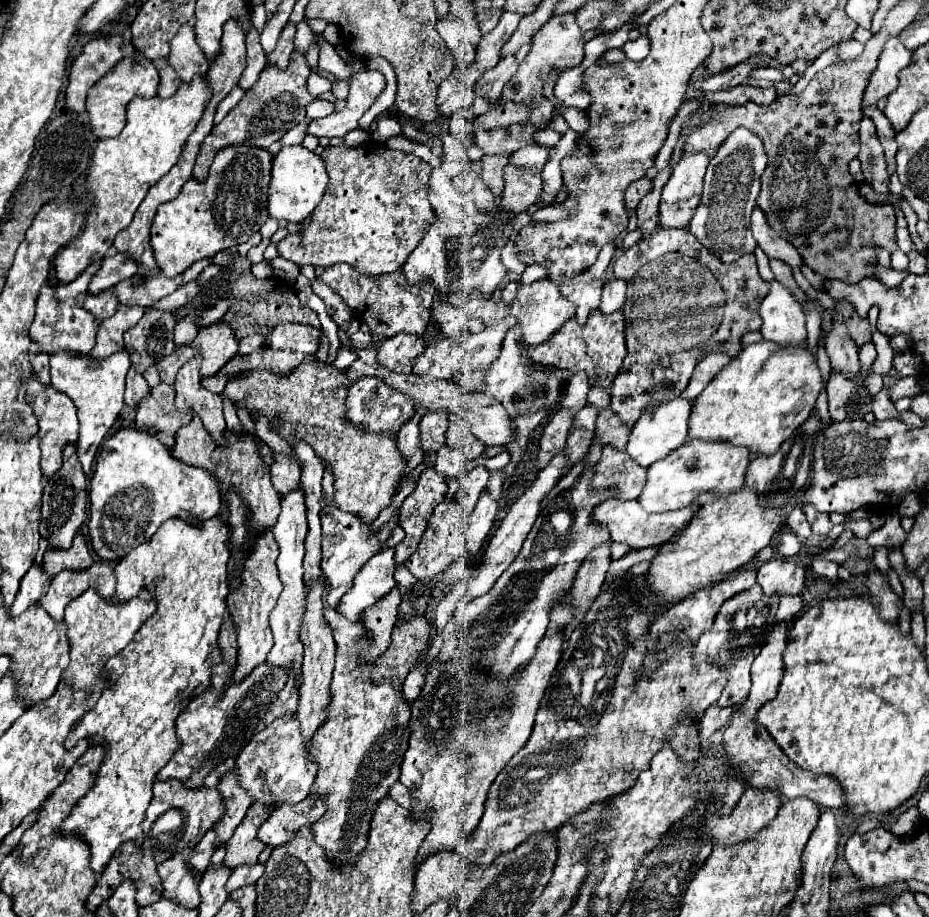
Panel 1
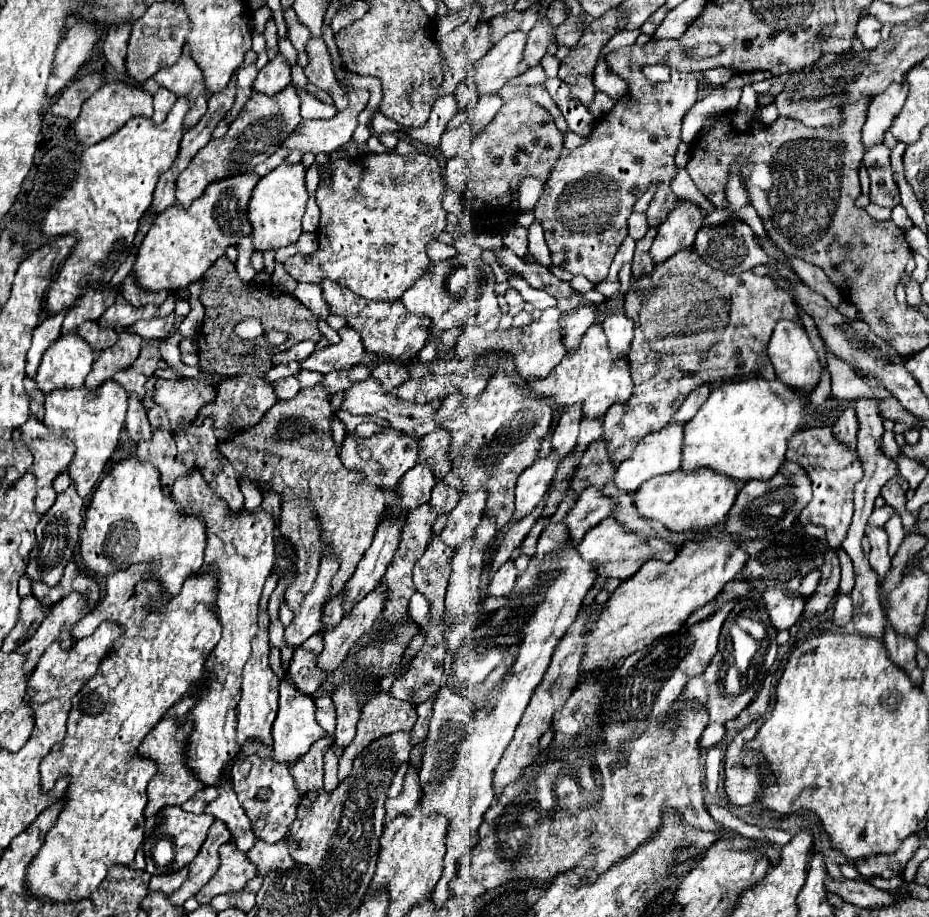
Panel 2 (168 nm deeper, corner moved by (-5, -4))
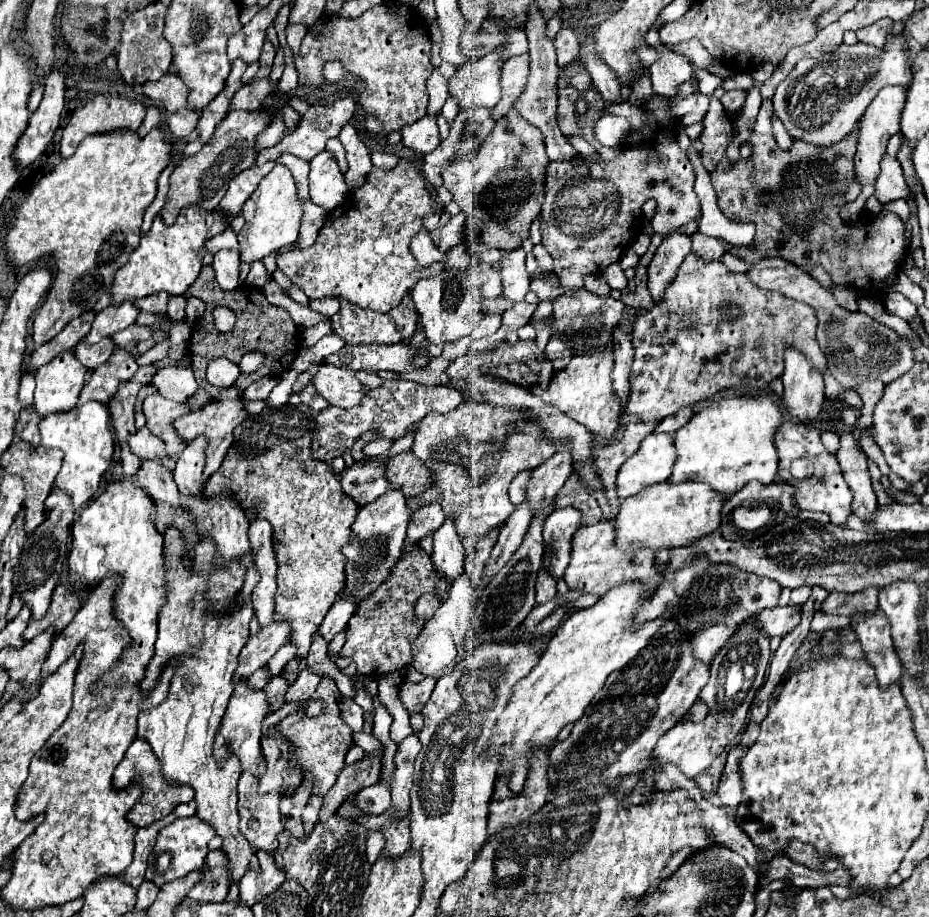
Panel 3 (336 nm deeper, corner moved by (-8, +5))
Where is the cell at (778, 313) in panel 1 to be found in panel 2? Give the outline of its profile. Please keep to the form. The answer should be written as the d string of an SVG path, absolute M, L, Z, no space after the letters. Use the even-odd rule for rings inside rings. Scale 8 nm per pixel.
M779 321L775 327L775 333L769 341L767 351L769 351L769 359L775 367L777 377L783 379L783 383L787 383L787 387L801 391L801 393L811 393L817 387L823 369L821 369L815 349L811 347L811 341L809 341L805 329L797 327L793 321Z

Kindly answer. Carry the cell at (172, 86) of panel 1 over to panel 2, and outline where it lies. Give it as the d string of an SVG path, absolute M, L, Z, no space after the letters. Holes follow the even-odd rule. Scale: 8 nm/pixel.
M159 87L157 93L155 93L155 99L153 99L153 109L155 109L155 113L153 113L151 121L153 121L153 123L161 123L161 121L167 117L167 113L169 113L169 109L173 107L175 101L177 101L175 93L169 93L169 91L165 91L165 89Z

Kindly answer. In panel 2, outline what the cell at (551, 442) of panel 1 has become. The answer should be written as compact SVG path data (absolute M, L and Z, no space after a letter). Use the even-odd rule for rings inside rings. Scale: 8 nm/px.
M549 453L545 459L537 459L529 469L525 469L519 475L517 489L515 489L515 513L513 513L513 523L519 523L535 503L545 495L557 467L561 463L561 457L555 453Z

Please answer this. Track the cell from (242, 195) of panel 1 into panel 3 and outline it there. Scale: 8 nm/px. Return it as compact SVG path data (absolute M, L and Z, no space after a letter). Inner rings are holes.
M198 204L184 206L180 210L178 220L172 226L166 226L158 214L150 232L142 236L140 244L134 248L128 262L122 268L118 268L118 274L114 274L114 286L110 290L114 304L144 298L160 290L166 290L168 294L184 294L202 270L206 240L224 232L228 228L228 222L230 218L222 210L204 210Z

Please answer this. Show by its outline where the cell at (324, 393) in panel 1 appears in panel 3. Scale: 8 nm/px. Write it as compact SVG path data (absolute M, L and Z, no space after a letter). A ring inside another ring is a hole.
M308 404L266 408L238 426L236 444L206 482L206 496L230 490L242 502L248 518L270 520L280 542L274 550L278 560L274 620L290 622L290 642L298 646L300 658L308 654L314 632L346 586L348 560L342 548L354 542L350 526L360 510L354 498L342 490L332 464L312 458L314 428L316 414Z

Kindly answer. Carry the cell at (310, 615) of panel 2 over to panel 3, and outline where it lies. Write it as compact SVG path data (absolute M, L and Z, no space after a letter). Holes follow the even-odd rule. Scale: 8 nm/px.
M278 620L278 622L262 628L260 634L250 636L246 646L240 652L240 664L238 664L234 682L250 676L260 666L264 666L276 654L276 650L288 642L290 634L292 634L290 624L286 620Z

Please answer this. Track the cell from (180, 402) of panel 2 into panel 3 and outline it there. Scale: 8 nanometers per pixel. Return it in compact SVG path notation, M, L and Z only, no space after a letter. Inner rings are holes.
M154 392L144 400L146 426L150 426L150 430L154 430L154 434L158 434L166 442L168 456L178 456L188 444L174 428L174 420L188 412L192 412L192 406L188 402L168 400L160 392Z

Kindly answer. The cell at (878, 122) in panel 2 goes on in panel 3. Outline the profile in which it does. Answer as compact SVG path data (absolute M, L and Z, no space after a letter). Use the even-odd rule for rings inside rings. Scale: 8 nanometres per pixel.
M886 86L866 108L862 122L860 122L860 132L858 132L858 152L854 158L854 166L858 172L858 182L860 184L874 184L874 178L878 176L880 170L880 160L886 152L888 138L900 130L900 112L906 102L906 86Z

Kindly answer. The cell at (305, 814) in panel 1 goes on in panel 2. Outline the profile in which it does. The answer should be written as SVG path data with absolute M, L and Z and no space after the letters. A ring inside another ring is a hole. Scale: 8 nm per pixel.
M281 839L279 843L263 843L263 841L255 841L253 849L249 851L249 859L251 863L255 863L255 869L257 869L257 875L267 875L271 871L287 871L291 869L295 863L289 855L291 849L295 849L297 845L287 841L287 839Z

